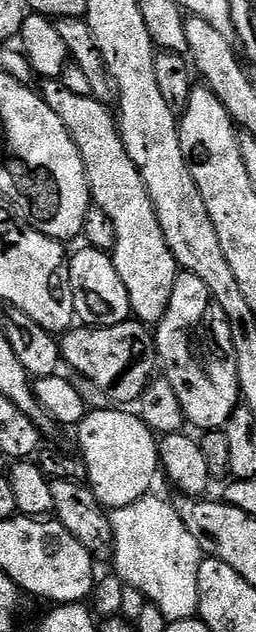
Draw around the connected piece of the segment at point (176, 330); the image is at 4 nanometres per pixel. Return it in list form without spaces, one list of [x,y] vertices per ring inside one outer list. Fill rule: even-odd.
[[[179,271],[168,310],[156,325],[158,336],[156,332],[152,344],[161,375],[175,391],[183,417],[198,428],[222,430],[240,404],[238,371],[233,355],[214,333],[214,324],[209,320],[210,308],[212,312],[210,292],[204,282],[191,272]]]

